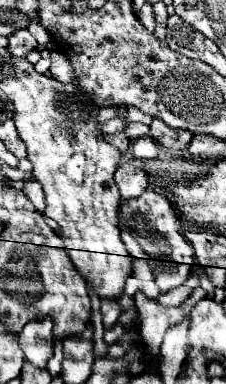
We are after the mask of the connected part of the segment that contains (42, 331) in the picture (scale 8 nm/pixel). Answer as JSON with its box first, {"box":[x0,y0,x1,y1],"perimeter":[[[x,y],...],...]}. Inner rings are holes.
{"box":[18,318,52,366],"perimeter":[[[40,318],[28,322],[18,334],[18,342],[26,354],[26,360],[34,366],[46,366],[52,358],[52,318]]]}

